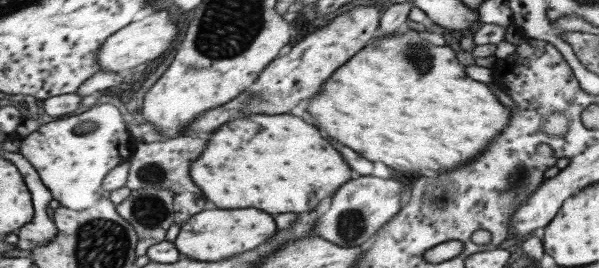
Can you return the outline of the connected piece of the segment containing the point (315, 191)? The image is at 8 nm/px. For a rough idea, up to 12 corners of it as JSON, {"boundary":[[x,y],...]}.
{"boundary":[[295,115],[213,130],[191,181],[219,209],[311,211],[349,179]]}

